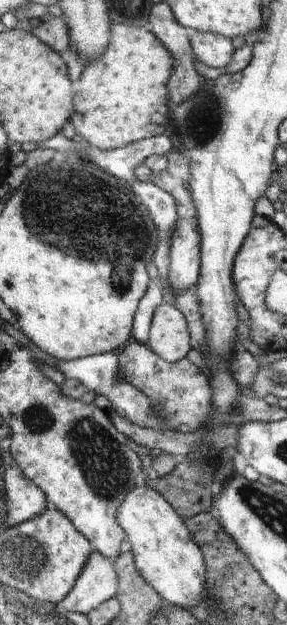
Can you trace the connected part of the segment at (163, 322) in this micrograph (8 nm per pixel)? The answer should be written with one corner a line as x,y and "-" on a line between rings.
163,301
155,310
149,348
169,363
183,360
192,349
188,322
172,303

